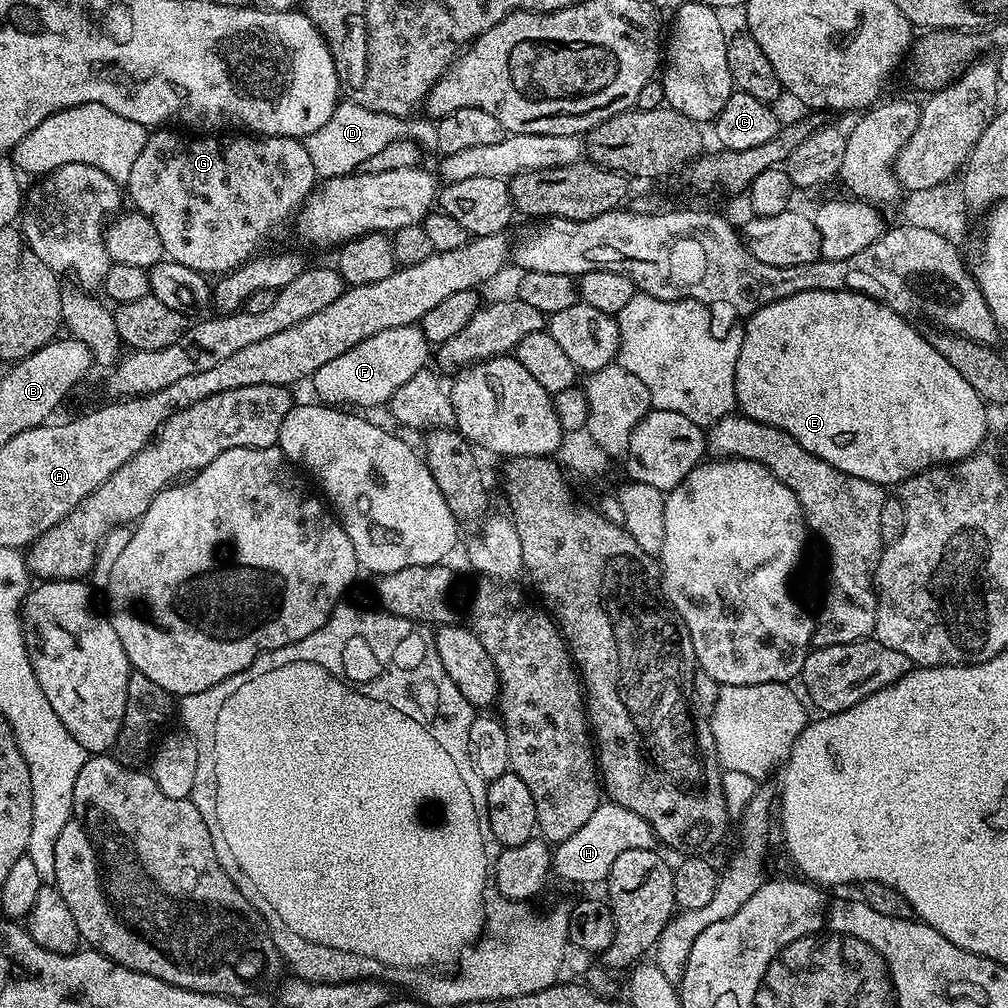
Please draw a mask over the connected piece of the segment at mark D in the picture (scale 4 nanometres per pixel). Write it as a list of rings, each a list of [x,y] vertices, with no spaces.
[[[341,102],[336,105],[330,120],[318,126],[314,134],[303,137],[306,154],[310,154],[310,162],[314,162],[317,177],[329,180],[339,176],[350,176],[360,169],[366,158],[374,158],[386,146],[404,141],[412,141],[421,149],[435,149],[438,142],[438,130],[431,119],[401,118],[382,114],[374,110],[366,110],[366,106],[358,106],[351,102]]]

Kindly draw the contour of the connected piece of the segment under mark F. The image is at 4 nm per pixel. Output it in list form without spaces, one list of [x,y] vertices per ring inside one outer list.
[[[416,324],[396,326],[393,329],[382,330],[381,333],[374,334],[364,341],[359,341],[352,349],[346,350],[338,358],[333,358],[318,369],[310,377],[310,385],[316,391],[315,399],[325,406],[351,406],[356,410],[368,410],[364,408],[376,408],[387,405],[388,399],[398,390],[398,386],[403,386],[409,378],[414,378],[414,374],[425,371],[427,360],[430,360],[430,345],[427,338],[422,334],[422,330]]]

